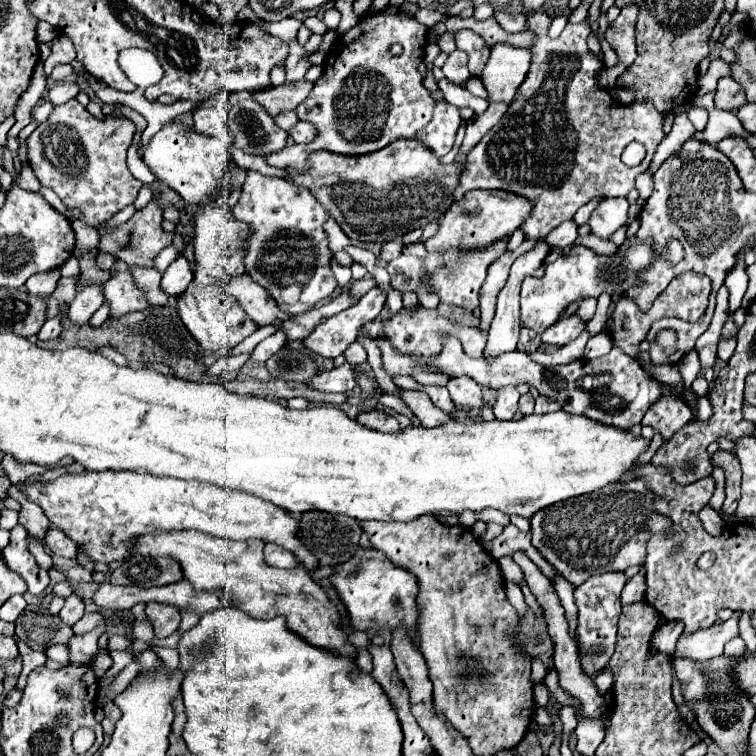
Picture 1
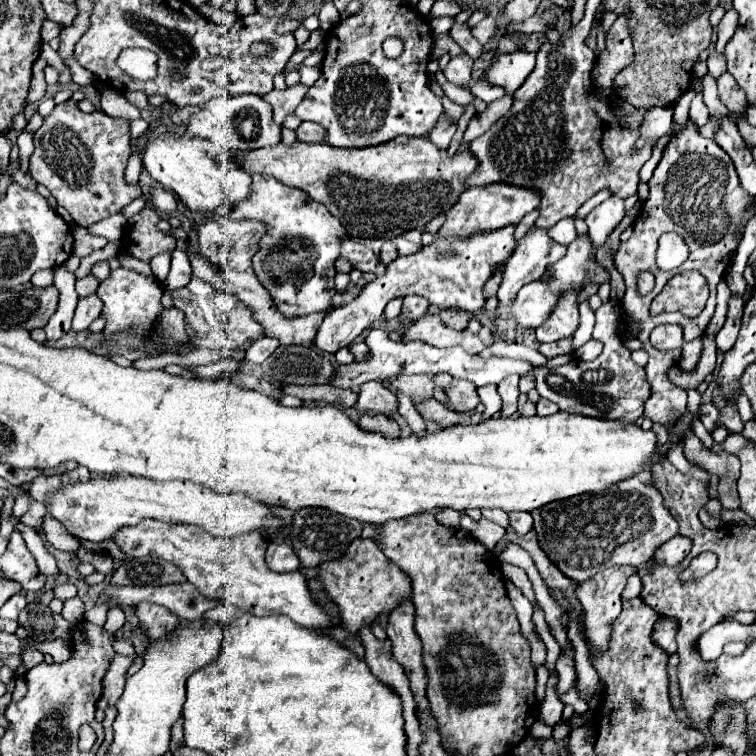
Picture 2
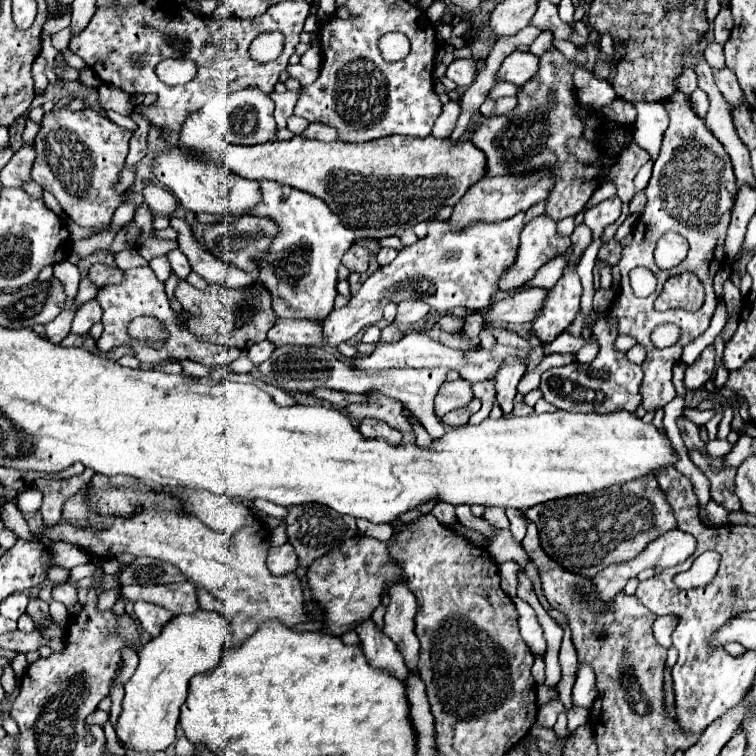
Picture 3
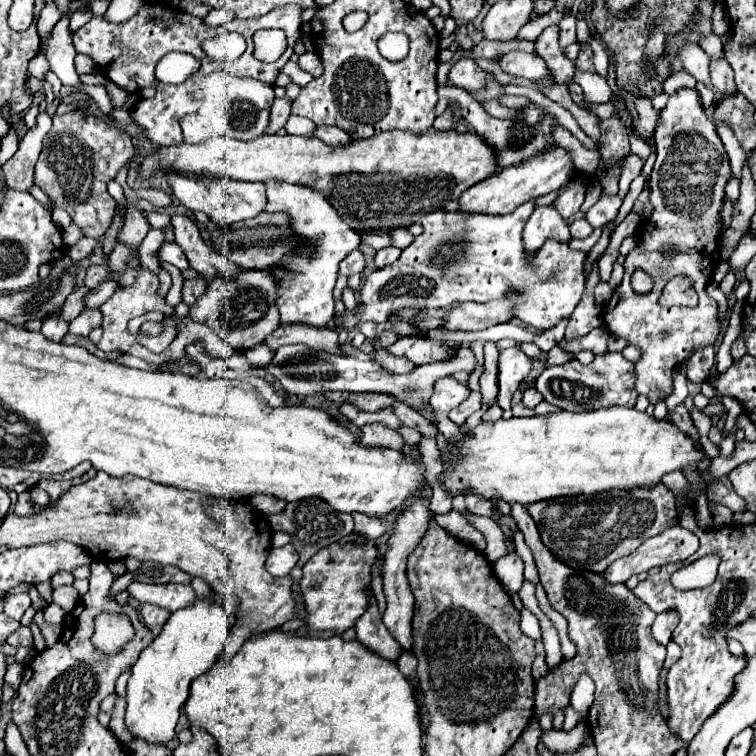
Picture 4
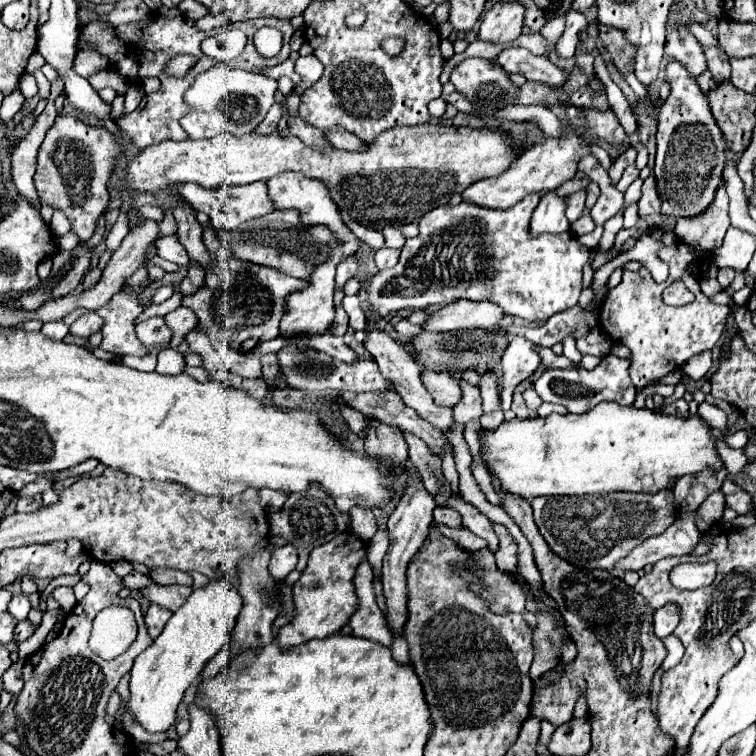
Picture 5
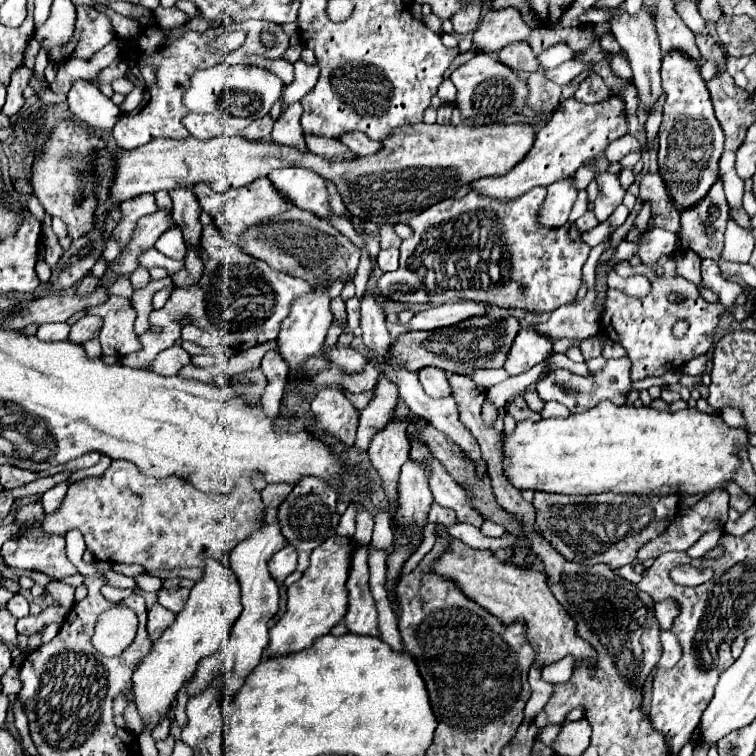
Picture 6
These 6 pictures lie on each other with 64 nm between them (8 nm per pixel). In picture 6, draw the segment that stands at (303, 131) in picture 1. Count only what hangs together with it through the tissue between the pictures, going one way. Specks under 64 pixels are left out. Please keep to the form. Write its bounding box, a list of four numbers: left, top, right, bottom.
[340,132,384,156]

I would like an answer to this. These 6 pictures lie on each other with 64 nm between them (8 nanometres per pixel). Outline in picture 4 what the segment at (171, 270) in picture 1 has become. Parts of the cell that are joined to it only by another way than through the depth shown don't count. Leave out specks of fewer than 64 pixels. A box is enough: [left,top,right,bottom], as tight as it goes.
[158,242,188,270]

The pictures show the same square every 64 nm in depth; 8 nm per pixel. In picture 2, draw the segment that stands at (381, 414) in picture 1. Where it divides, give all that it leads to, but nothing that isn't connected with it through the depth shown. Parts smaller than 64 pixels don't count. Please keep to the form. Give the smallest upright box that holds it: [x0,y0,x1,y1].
[358,414,400,438]

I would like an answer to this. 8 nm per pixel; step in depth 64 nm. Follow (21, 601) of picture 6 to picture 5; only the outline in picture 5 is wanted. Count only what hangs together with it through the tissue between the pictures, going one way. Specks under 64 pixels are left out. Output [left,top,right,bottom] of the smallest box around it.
[8,594,30,620]

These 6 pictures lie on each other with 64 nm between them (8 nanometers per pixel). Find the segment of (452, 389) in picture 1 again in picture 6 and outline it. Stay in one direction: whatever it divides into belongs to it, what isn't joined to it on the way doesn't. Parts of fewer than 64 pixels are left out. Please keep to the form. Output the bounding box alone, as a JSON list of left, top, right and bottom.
[416,368,450,398]

